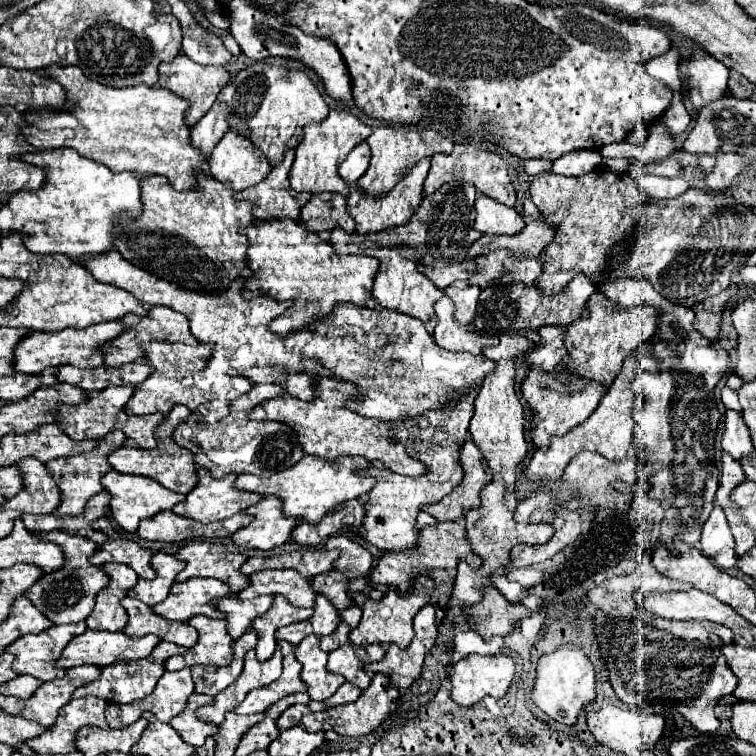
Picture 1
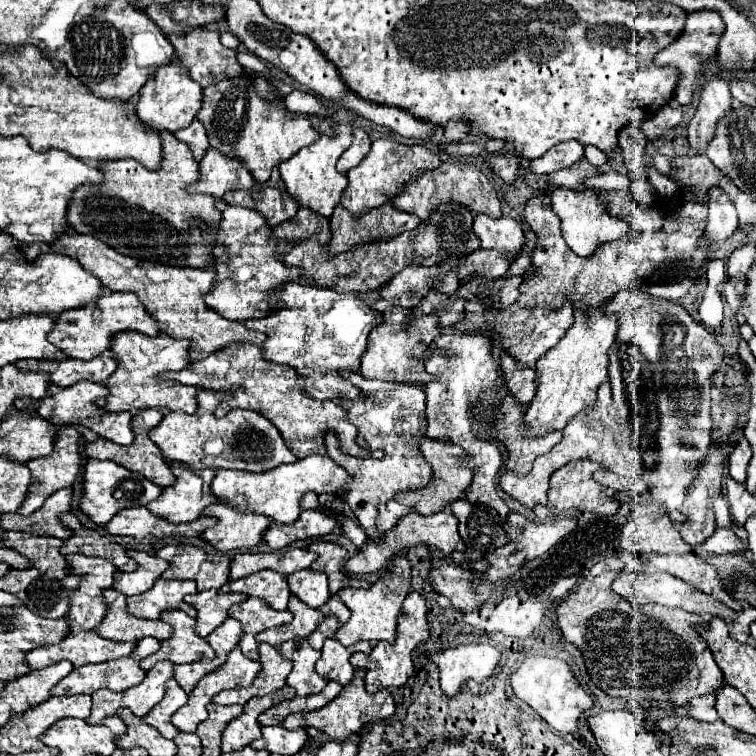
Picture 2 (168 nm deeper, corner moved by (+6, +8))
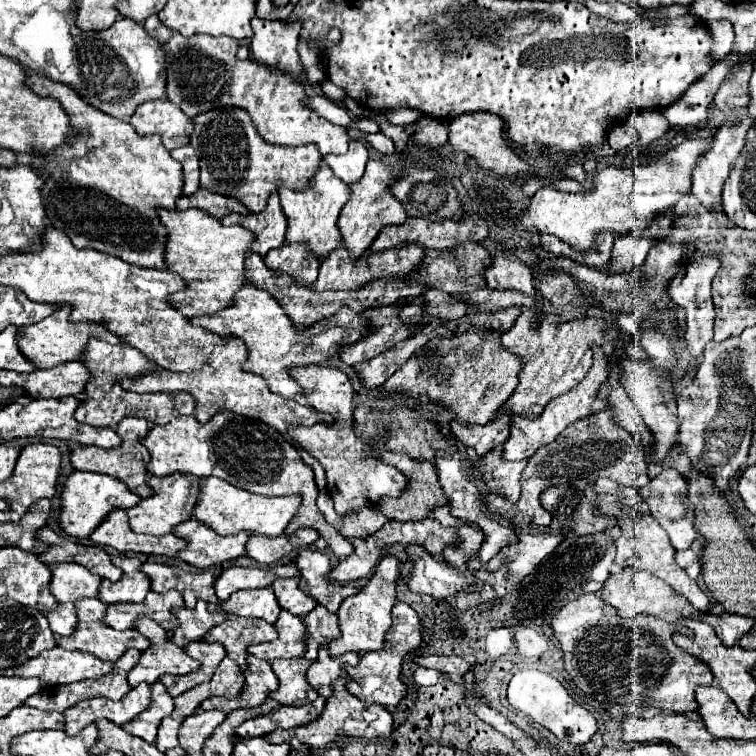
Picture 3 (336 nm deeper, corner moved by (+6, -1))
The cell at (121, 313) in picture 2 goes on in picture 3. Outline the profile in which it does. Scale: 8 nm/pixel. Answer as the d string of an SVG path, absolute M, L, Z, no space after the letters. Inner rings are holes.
M60 307L44 321L20 329L20 353L24 353L24 357L28 357L28 361L34 361L36 369L48 369L54 365L62 365L62 363L80 359L90 337L102 339L112 345L120 343L120 339L116 335L112 335L104 325L100 325L100 323L70 323L68 315L70 315L70 307Z

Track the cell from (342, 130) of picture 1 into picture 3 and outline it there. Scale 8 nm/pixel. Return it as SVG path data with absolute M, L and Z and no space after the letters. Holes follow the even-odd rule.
M322 161L322 167L312 179L312 185L304 191L292 191L292 189L280 189L280 203L288 217L288 231L286 231L286 243L304 243L308 249L318 257L318 261L324 261L330 251L338 249L342 245L340 231L336 227L338 213L342 211L344 203L350 199L350 187L340 181L332 169Z

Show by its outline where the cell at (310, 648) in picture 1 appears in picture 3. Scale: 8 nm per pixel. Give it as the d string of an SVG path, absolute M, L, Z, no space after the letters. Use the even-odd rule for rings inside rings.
M304 657L274 659L270 665L280 681L278 691L270 693L270 697L280 705L306 705L318 697L318 693L306 681L306 669L312 665L312 661Z

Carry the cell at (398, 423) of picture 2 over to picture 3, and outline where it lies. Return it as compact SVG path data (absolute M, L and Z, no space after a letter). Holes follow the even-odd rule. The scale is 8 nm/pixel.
M294 365L290 369L292 377L296 377L298 385L304 389L304 399L310 407L330 413L334 423L316 423L312 427L292 427L288 429L288 435L308 453L312 453L314 459L320 461L320 465L326 469L328 479L328 491L334 499L334 509L340 515L346 515L350 511L358 511L362 507L376 505L382 497L398 497L406 487L406 477L378 461L376 457L368 457L378 453L368 443L360 441L354 435L354 421L352 421L352 384L340 369L332 367L320 367L320 365Z

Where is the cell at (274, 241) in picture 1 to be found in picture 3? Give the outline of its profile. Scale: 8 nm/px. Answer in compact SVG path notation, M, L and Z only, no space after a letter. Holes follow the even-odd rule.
M160 209L160 221L168 229L168 245L164 247L164 261L168 261L166 269L188 281L188 289L172 295L172 305L176 305L184 317L212 315L226 309L240 285L246 285L244 259L246 251L250 251L250 245L254 243L254 235L240 225L226 227L200 209Z

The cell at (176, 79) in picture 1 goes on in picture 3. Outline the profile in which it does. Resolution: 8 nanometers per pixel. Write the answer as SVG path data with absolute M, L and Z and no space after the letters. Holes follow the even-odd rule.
M168 99L146 101L130 117L130 125L140 135L160 135L168 151L186 145L192 133L192 121L180 113L180 107Z

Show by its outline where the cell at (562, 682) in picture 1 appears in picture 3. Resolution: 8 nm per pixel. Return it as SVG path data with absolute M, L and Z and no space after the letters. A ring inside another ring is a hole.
M528 669L528 671L520 671L516 673L510 683L508 683L508 701L516 711L522 711L524 715L532 717L534 723L546 727L552 735L556 735L558 739L572 743L572 745L582 745L588 743L590 737L596 733L596 719L590 711L582 709L564 689L564 685L554 679L548 673L536 671L536 669Z

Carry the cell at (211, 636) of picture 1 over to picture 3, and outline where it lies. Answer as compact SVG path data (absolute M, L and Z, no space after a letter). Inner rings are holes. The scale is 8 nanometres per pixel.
M142 617L140 621L136 621L134 629L138 629L143 636L152 641L152 649L142 651L138 665L130 669L128 683L132 687L140 685L142 681L154 683L162 673L186 675L200 667L200 663L196 659L190 659L182 647L168 641L168 633L152 619Z

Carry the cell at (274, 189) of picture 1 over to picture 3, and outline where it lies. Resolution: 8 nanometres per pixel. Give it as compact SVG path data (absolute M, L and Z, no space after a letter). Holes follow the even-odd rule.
M272 193L268 207L258 215L226 215L222 219L222 225L242 225L244 229L256 233L256 241L252 243L252 253L258 253L264 257L270 249L276 249L284 245L286 235L286 215L278 203L278 195Z

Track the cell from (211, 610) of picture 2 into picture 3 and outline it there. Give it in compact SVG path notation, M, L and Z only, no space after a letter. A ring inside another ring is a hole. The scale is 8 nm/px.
M198 601L194 609L172 609L172 615L178 619L178 627L172 633L172 641L176 641L176 645L184 647L192 641L200 641L202 635L206 635L212 627L220 625L222 621L226 621L226 613L210 613L206 609L204 601Z

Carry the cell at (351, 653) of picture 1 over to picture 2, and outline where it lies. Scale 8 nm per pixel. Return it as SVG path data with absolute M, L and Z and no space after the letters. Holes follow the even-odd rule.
M328 638L324 642L324 648L322 648L322 656L316 664L316 672L328 680L336 680L340 682L342 686L346 686L352 676L354 676L354 668L350 664L350 656L352 652L358 648L352 646L352 648L346 648L342 646L336 638Z

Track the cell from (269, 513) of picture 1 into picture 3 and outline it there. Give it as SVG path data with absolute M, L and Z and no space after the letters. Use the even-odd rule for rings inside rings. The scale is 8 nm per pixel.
M188 519L176 525L172 533L186 541L186 547L182 549L182 553L176 553L176 559L198 569L208 569L212 565L246 555L246 541L248 541L246 531L222 537L212 529L208 529L206 525L202 525L200 521Z

